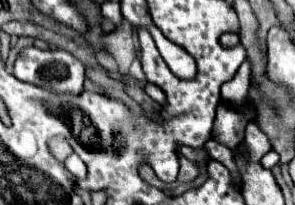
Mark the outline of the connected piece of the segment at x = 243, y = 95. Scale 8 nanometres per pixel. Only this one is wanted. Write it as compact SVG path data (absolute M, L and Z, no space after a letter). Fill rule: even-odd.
M246 61L239 67L232 80L221 86L221 97L231 103L242 103L246 100L250 87L251 64Z

